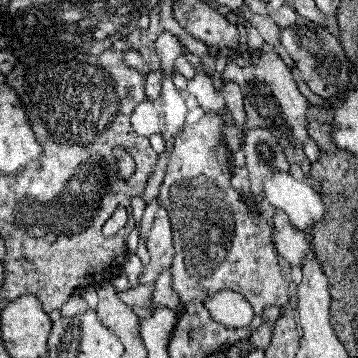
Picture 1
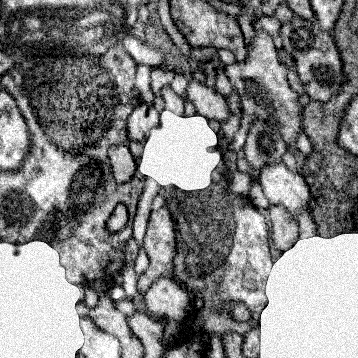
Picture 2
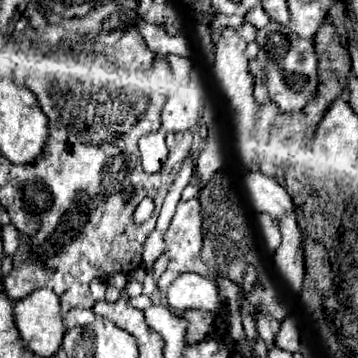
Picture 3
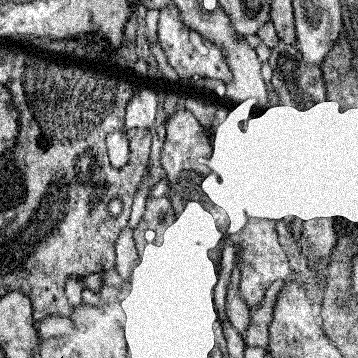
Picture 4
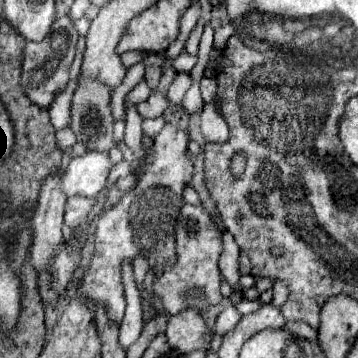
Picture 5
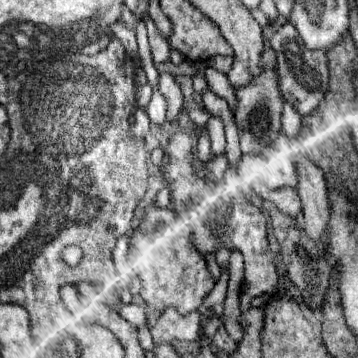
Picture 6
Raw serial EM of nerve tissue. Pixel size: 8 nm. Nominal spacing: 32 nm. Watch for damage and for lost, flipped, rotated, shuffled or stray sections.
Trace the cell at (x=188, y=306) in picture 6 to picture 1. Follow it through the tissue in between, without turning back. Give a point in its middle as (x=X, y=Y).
(x=160, y=243)

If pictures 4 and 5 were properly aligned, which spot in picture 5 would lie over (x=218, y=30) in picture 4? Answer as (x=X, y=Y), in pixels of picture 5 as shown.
(x=128, y=2)

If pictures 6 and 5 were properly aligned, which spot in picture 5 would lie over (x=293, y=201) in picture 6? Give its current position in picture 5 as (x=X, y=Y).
(x=71, y=206)

